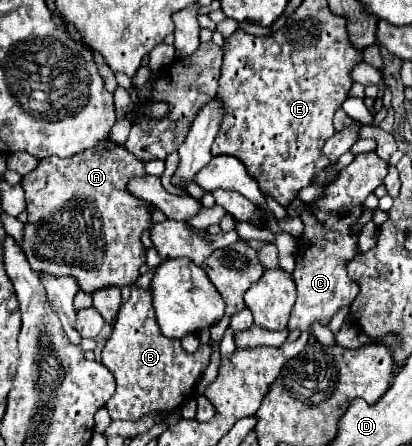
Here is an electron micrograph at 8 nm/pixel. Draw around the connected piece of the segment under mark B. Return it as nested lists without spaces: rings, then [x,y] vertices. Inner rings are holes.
[[[132,289],[132,295],[128,303],[120,307],[120,313],[112,325],[112,333],[100,353],[100,361],[114,373],[118,383],[116,393],[106,403],[110,417],[138,421],[152,411],[172,413],[180,409],[194,397],[194,387],[208,367],[210,355],[212,347],[208,343],[198,347],[196,353],[186,353],[180,341],[162,337],[150,291]]]

